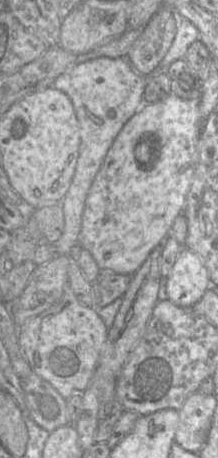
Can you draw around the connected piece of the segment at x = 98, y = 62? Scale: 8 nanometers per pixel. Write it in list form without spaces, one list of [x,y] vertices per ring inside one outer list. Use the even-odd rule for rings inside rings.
[[[178,17],[177,20],[177,32],[173,39],[173,42],[167,51],[164,58],[160,61],[158,66],[149,74],[143,75],[132,67],[128,58],[109,58],[98,57],[92,60],[88,60],[83,63],[79,63],[63,73],[55,79],[53,87],[64,92],[72,101],[74,110],[78,119],[80,128],[80,146],[79,157],[75,168],[75,173],[71,181],[70,187],[61,201],[65,226],[60,239],[54,243],[59,254],[70,256],[72,247],[78,243],[79,235],[82,228],[83,212],[85,209],[85,203],[90,191],[91,185],[99,172],[107,152],[109,151],[113,141],[126,124],[126,122],[141,108],[144,104],[143,93],[147,83],[154,76],[166,73],[169,66],[176,60],[184,59],[189,46],[199,39],[199,31],[197,27],[185,17]]]

